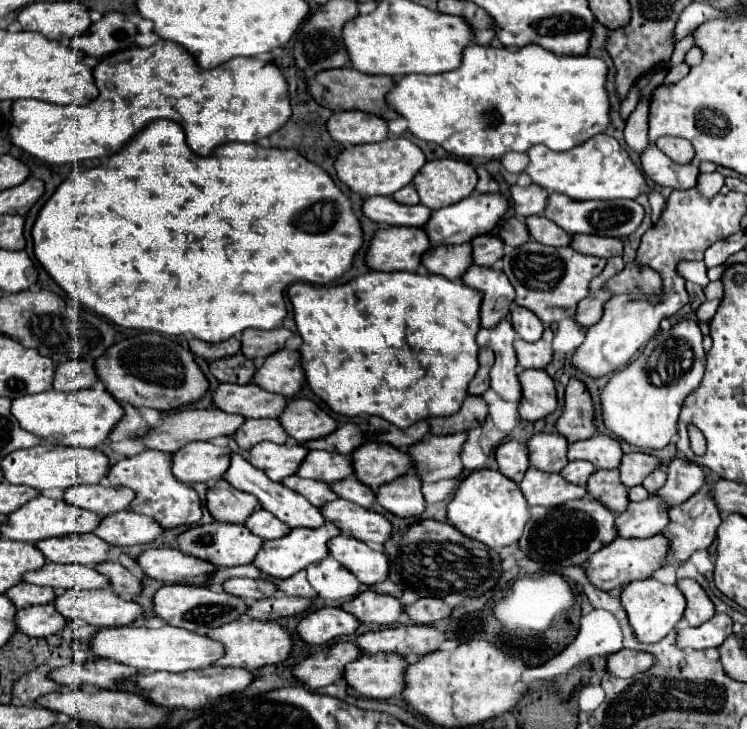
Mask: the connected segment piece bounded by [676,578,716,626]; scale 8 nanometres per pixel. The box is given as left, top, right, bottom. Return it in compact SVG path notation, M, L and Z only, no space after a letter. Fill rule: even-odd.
M686 578L686 580L678 580L676 584L682 590L682 594L686 596L688 604L686 604L684 618L688 620L690 626L698 626L698 624L710 620L716 614L714 602L708 598L708 594L704 592L704 588L696 580Z

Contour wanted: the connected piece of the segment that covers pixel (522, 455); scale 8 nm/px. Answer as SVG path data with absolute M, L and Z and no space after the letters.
M516 440L504 442L496 448L496 462L504 476L512 478L514 482L522 482L522 474L530 468L528 446Z

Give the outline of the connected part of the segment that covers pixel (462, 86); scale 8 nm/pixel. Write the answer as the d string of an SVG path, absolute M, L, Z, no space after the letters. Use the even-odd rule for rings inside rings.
M470 44L464 50L462 56L462 64L460 68L456 68L454 72L442 72L442 74L432 74L432 76L424 76L424 74L410 74L404 76L386 96L388 106L392 106L400 116L404 116L408 120L408 130L426 140L426 142L436 142L440 144L446 152L458 156L458 158L486 158L486 160L500 160L506 152L516 150L516 152L528 152L528 148L536 146L536 144L546 144L552 150L570 150L578 144L584 144L586 140L590 140L596 134L602 134L608 126L610 126L610 98L608 98L608 90L606 90L606 74L608 74L608 66L602 58L594 58L594 56L558 56L538 44L528 44L518 48L516 52L512 52L510 48L492 48L492 46L478 46L478 44Z

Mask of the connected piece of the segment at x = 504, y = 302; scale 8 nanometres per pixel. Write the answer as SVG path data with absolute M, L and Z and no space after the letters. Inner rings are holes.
M472 264L462 276L462 282L484 294L480 314L482 328L494 328L510 314L510 306L514 304L514 288L504 272Z

